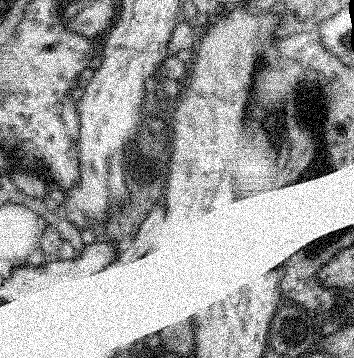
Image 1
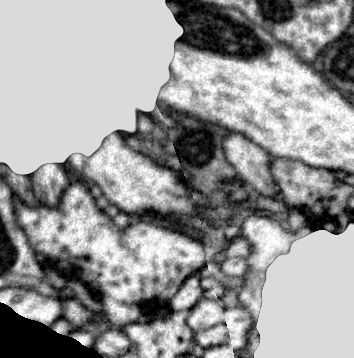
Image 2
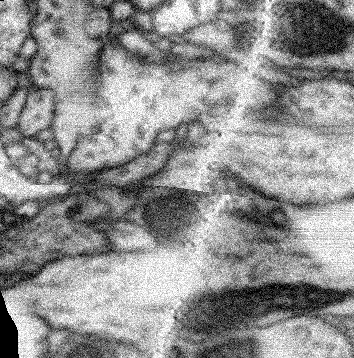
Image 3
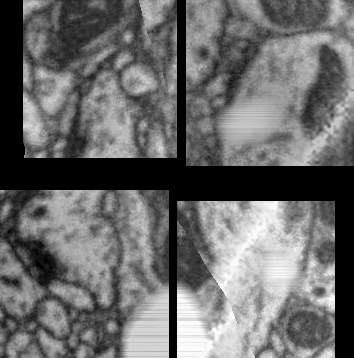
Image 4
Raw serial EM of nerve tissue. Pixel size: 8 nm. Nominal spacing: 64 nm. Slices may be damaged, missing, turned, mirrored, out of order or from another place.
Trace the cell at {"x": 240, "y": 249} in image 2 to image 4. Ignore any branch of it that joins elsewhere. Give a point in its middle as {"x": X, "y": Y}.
{"x": 90, "y": 335}

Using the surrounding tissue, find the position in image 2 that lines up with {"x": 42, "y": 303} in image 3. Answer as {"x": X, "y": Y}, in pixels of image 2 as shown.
{"x": 350, "y": 138}

